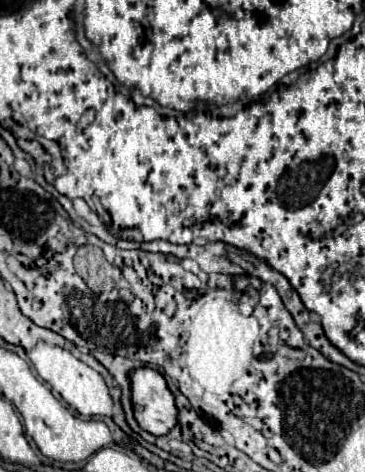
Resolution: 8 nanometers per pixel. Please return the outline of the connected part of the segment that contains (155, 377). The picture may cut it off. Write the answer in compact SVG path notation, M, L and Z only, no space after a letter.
M151 367L135 371L131 375L131 399L135 419L151 435L167 435L177 425L175 397L159 371Z

